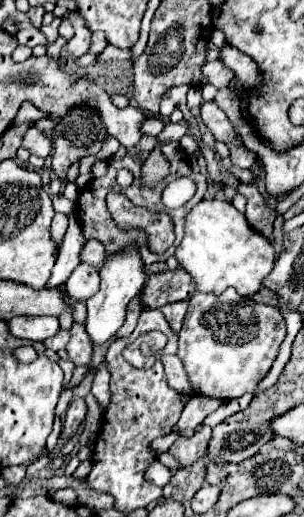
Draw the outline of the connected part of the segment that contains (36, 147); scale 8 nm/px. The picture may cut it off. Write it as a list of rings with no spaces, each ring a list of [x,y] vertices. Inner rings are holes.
[[[30,128],[26,134],[24,134],[24,138],[22,138],[22,146],[30,152],[30,154],[34,154],[34,156],[42,156],[42,158],[46,158],[48,154],[50,154],[50,148],[52,148],[52,142],[38,130],[38,128]]]

